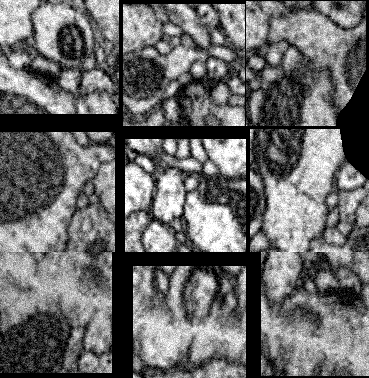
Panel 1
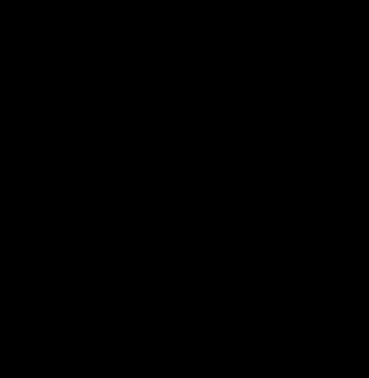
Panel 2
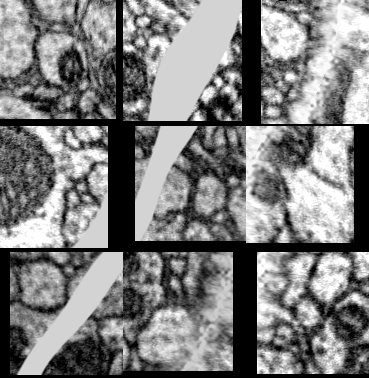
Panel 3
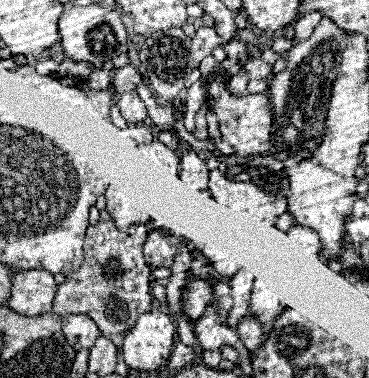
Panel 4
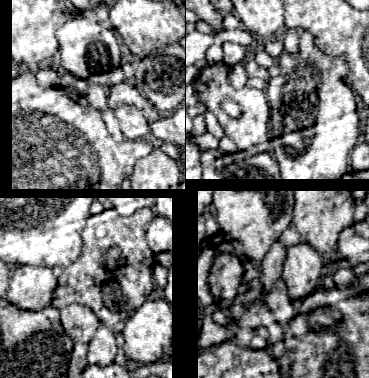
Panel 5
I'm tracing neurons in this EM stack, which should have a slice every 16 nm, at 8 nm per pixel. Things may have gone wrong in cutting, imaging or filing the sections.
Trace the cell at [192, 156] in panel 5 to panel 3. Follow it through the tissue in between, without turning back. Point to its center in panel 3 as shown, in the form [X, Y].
[211, 195]

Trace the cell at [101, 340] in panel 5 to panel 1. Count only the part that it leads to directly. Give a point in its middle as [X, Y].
[99, 335]

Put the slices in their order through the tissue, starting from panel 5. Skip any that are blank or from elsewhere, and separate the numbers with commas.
5, 1, 4, 3

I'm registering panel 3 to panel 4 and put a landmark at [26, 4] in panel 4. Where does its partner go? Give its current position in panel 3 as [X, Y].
[3, 26]

